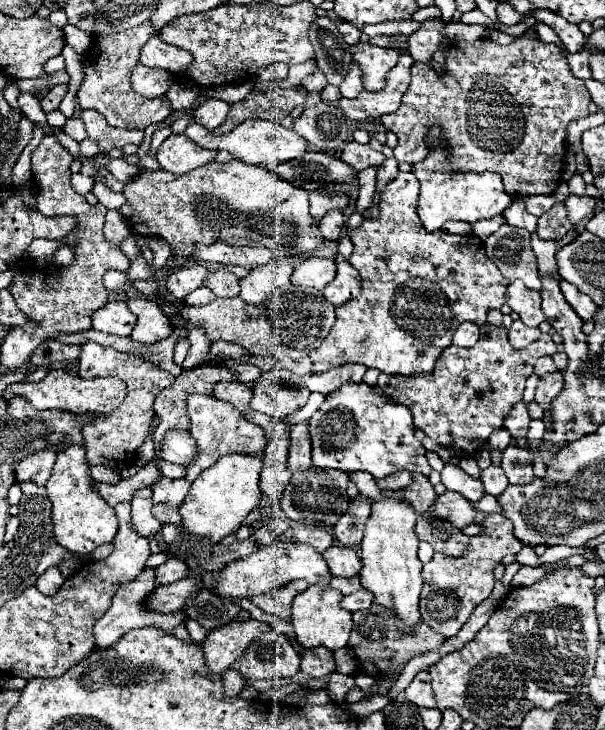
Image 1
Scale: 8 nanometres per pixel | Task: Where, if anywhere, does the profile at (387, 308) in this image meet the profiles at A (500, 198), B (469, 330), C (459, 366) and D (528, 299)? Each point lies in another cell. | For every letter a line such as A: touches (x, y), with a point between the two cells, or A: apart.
A: touches (416, 206)
B: touches (463, 322)
C: touches (418, 374)
D: touches (506, 291)

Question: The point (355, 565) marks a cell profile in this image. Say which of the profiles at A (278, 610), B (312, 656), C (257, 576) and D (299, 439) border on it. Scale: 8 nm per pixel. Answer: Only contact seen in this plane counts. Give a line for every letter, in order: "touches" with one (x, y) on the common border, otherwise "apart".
A: apart
B: apart
C: touches (327, 564)
D: apart

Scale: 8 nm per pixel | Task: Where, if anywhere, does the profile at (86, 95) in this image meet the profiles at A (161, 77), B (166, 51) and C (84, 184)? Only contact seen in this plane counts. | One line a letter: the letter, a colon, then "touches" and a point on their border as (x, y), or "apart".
A: touches (136, 91)
B: touches (142, 46)
C: apart

